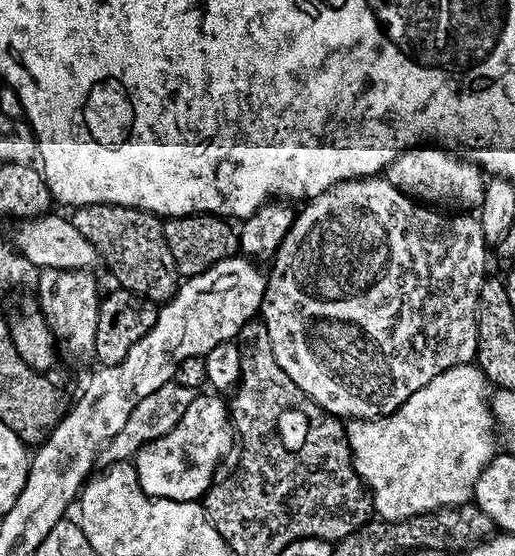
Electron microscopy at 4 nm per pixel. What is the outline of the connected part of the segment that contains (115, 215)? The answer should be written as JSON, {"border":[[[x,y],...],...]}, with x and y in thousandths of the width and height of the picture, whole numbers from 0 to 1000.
{"border":[[[159,367],[140,376],[146,414],[184,442],[194,473],[219,487],[225,509],[249,525],[260,525],[299,543],[318,543],[342,529],[348,498],[340,464],[324,450],[324,428],[315,390],[274,374],[229,367]]]}

